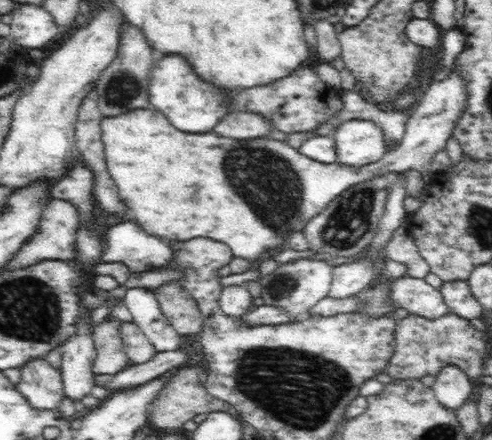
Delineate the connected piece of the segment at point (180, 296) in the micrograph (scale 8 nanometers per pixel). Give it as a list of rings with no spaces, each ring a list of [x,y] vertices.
[[[169,283],[163,289],[159,289],[156,301],[161,303],[160,309],[163,310],[164,317],[171,322],[171,325],[177,330],[179,335],[197,335],[202,330],[204,321],[198,304],[195,303],[193,296],[181,283]]]

